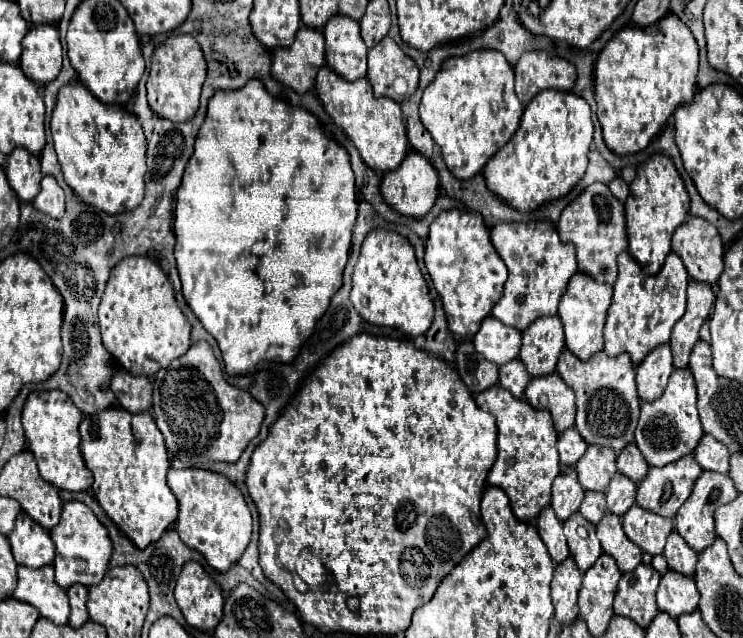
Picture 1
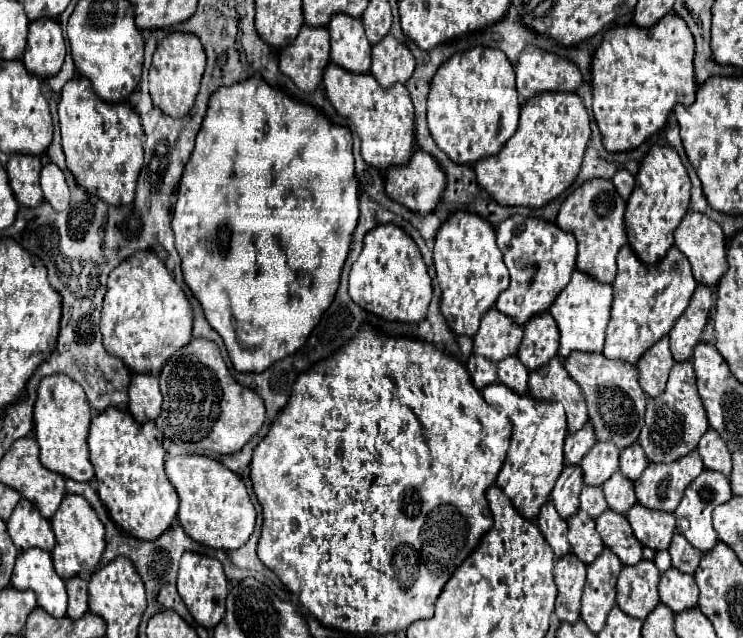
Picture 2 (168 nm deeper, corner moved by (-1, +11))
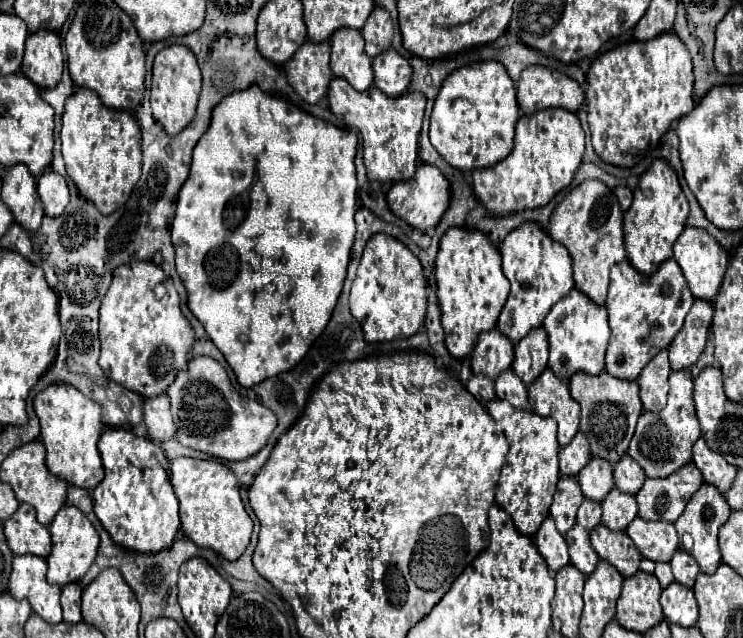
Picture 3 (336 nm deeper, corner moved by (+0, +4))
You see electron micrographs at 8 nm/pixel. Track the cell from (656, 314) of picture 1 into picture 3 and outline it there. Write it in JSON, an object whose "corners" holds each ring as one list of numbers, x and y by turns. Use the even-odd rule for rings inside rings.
{"corners":[[669,258,657,272,649,276,637,272,627,260,615,264,605,304,611,326,605,370,621,380,637,380,639,372,649,364,649,360,667,348,681,330,693,300,695,298,685,284,683,272,673,258]]}

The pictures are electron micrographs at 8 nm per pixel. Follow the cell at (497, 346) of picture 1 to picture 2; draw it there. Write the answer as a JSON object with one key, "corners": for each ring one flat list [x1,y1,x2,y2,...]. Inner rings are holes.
{"corners":[[490,309,474,335,474,353,490,361,502,361,508,355,516,355,522,341,522,327,514,319]]}

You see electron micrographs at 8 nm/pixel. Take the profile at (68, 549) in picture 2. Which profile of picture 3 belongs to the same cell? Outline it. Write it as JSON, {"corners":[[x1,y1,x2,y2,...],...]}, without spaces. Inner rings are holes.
{"corners":[[63,506,57,512,57,516,53,518,49,532,51,532,53,548,51,548,51,554,47,556,47,582,57,584,57,586,79,582,85,576,85,572,89,570,89,566,97,554,99,536,95,532,93,524,85,518,83,512,77,512,77,508]]}

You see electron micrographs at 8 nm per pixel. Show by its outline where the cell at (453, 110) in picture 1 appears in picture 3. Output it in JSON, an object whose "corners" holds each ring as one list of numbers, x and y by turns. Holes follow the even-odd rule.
{"corners":[[477,62,447,76,435,100,429,138,435,150,457,170,487,168,509,156,513,150,519,104,515,84,503,64]]}

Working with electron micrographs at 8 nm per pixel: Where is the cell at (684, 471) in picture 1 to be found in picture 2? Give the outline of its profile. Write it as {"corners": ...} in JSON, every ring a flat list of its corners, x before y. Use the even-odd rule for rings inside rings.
{"corners":[[698,451,672,461,668,465,650,463,642,477,634,481,636,499,644,507,674,511,684,495,684,489,704,471,704,461]]}

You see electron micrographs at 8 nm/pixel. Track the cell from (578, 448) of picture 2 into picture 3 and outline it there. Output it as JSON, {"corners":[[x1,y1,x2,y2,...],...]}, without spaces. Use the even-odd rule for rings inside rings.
{"corners":[[577,432,575,438,559,450,559,472,563,476,577,476,581,468,589,462,589,442,585,440,583,432]]}

